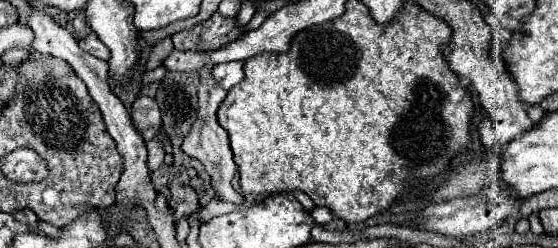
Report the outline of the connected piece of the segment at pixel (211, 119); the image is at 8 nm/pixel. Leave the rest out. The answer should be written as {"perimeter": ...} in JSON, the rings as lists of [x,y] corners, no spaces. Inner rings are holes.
{"perimeter":[[[203,67],[203,71],[199,71],[201,73],[201,85],[199,85],[199,117],[197,117],[197,121],[195,121],[195,125],[193,125],[193,129],[191,129],[191,133],[185,137],[185,141],[183,141],[183,151],[187,153],[187,155],[191,155],[191,157],[195,157],[195,159],[199,159],[203,165],[205,165],[205,169],[207,169],[207,173],[211,175],[211,185],[215,187],[215,191],[219,193],[219,199],[221,201],[225,201],[225,203],[243,203],[245,199],[243,199],[243,195],[239,195],[235,189],[233,189],[233,185],[231,185],[231,179],[233,179],[233,175],[235,175],[235,171],[237,171],[237,165],[235,165],[235,161],[233,161],[233,151],[231,151],[231,147],[229,147],[229,135],[227,135],[227,131],[217,123],[217,109],[219,109],[219,105],[221,105],[221,101],[225,99],[225,95],[227,95],[227,91],[225,89],[221,89],[215,81],[213,81],[213,77],[211,77],[211,67]]]}

